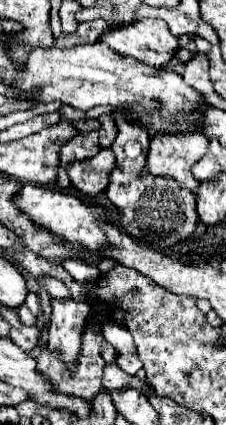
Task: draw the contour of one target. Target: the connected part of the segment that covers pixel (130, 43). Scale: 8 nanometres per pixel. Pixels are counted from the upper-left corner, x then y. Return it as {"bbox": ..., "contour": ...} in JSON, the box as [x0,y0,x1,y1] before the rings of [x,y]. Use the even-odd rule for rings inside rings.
{"bbox":[99,18,179,68],"contour":[[[151,18],[137,20],[135,24],[123,26],[119,30],[107,30],[101,34],[99,42],[107,44],[119,56],[133,56],[135,60],[155,68],[165,66],[179,46],[167,24],[163,20]]]}

